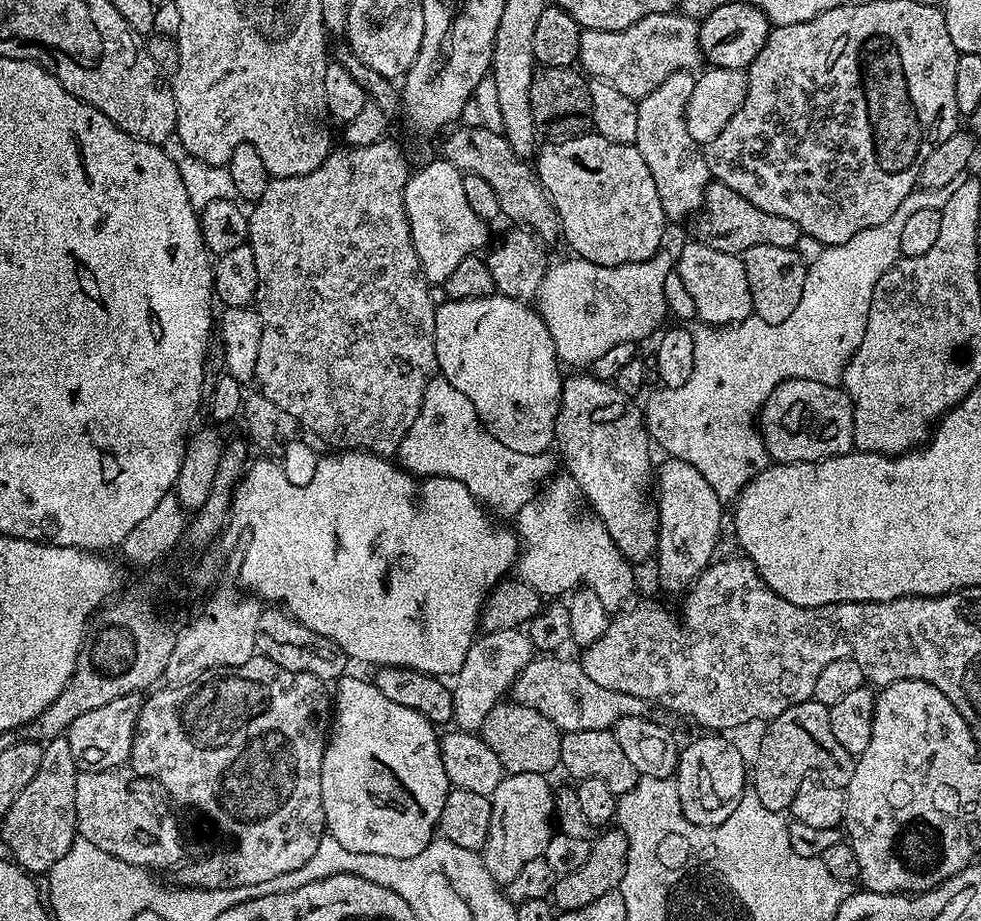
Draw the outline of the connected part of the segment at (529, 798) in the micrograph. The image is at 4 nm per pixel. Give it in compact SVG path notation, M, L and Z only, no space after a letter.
M508 774L502 782L498 782L498 790L494 790L491 796L492 809L490 810L490 830L482 849L484 865L490 870L490 878L494 878L497 885L507 886L518 878L518 873L526 862L534 862L543 857L546 850L546 842L554 835L554 813L556 801L554 788L548 785L549 777L538 774Z

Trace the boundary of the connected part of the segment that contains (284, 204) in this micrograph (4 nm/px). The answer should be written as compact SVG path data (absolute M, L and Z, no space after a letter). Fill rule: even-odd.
M327 157L322 166L318 166L318 170L310 170L310 174L302 174L301 176L277 176L269 179L266 186L266 194L262 194L260 200L255 201L251 205L250 215L248 217L248 242L249 246L254 250L254 266L258 266L258 290L254 307L256 313L262 318L262 343L258 346L258 366L256 367L255 383L266 398L270 398L270 402L274 402L274 406L282 406L282 410L286 410L286 414L294 414L297 425L301 429L309 428L312 436L322 438L325 445L331 446L336 450L363 450L366 452L374 452L378 456L392 458L399 453L402 438L406 438L406 434L410 430L410 426L414 426L414 418L418 418L418 410L420 409L420 399L424 397L426 386L437 375L436 367L436 309L437 305L432 304L432 296L428 279L424 277L424 272L420 269L420 263L416 256L408 256L408 244L400 244L400 234L392 234L392 214L378 214L378 206L368 206L368 198L362 198L362 184L354 184L352 172L350 168L338 168L338 158Z

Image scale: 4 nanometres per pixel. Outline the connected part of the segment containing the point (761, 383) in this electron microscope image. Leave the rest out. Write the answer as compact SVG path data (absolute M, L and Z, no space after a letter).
M917 187L902 198L898 210L894 210L882 226L858 230L858 234L854 234L854 238L846 238L846 242L821 247L816 261L808 264L802 302L798 302L798 310L794 310L790 318L777 324L767 324L753 314L738 324L720 326L720 376L712 376L712 388L688 392L688 408L672 408L672 450L667 455L690 462L690 466L710 482L710 490L718 494L721 502L735 501L740 491L769 466L770 457L760 436L758 417L772 391L787 380L813 380L834 385L843 381L850 358L864 341L868 311L877 295L878 285L901 259L902 226L906 218L917 210L944 208L946 202L950 202L951 193L952 188Z

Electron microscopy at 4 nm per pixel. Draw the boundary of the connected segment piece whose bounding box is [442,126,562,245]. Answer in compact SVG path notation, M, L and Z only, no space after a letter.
M463 126L453 127L448 134L449 136L444 140L443 159L449 160L455 168L460 169L461 173L473 172L486 178L486 182L494 186L494 194L498 194L500 211L505 217L521 220L524 223L521 225L531 232L537 241L545 245L561 239L560 215L556 213L552 199L536 179L533 165L527 159L512 153L510 142L503 134L484 127L465 128Z

